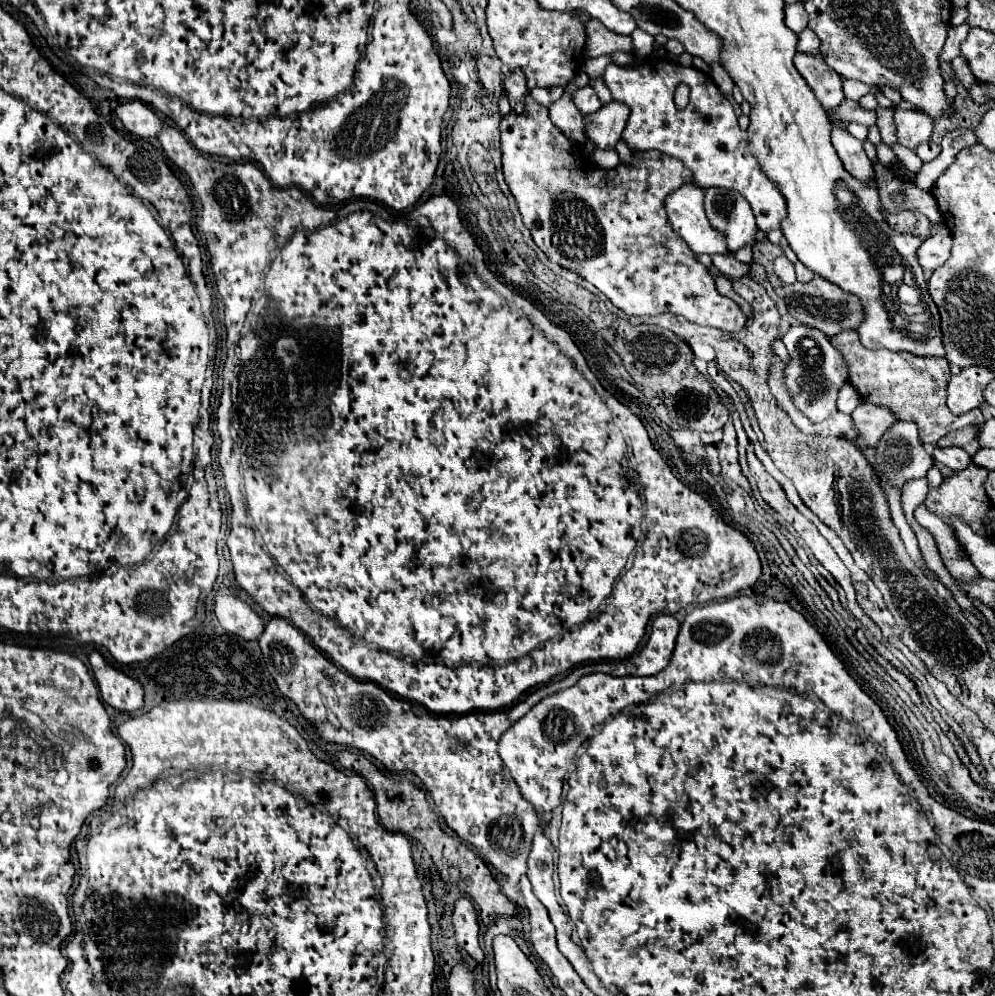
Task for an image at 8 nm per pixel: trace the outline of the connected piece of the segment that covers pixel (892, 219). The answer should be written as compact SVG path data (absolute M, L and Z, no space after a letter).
M902 210L898 214L888 214L884 212L888 224L894 228L894 230L900 230L900 232L910 232L910 228L914 228L916 224L916 216L912 210Z

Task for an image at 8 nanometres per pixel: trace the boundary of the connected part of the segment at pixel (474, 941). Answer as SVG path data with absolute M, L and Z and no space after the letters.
M460 898L456 902L454 914L452 914L452 924L454 924L454 938L460 948L464 948L478 964L484 962L484 952L478 942L478 920L476 920L476 910L470 904L468 898Z

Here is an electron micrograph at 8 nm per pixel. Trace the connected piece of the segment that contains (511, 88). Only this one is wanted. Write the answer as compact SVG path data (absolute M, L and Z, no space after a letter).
M520 70L506 74L504 80L504 88L506 88L506 96L510 100L510 106L514 112L524 112L524 98L528 94L528 86L526 86L526 78Z

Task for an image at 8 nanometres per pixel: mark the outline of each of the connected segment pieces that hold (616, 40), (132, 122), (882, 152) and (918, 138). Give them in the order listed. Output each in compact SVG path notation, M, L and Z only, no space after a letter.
M590 18L590 22L586 24L586 56L596 58L612 52L634 52L632 38L624 34L612 34L596 18Z
M134 100L134 102L126 102L120 104L116 108L118 118L122 120L124 128L130 130L136 136L156 136L162 130L162 120L154 114L152 108L148 108L146 104Z
M882 142L882 144L878 144L878 158L880 158L880 162L882 162L884 166L890 166L890 164L896 160L896 154L894 154L894 150L892 150L890 146L886 146L886 144Z
M894 110L894 120L898 126L898 140L902 146L914 150L918 144L928 142L934 130L934 120L918 110Z

